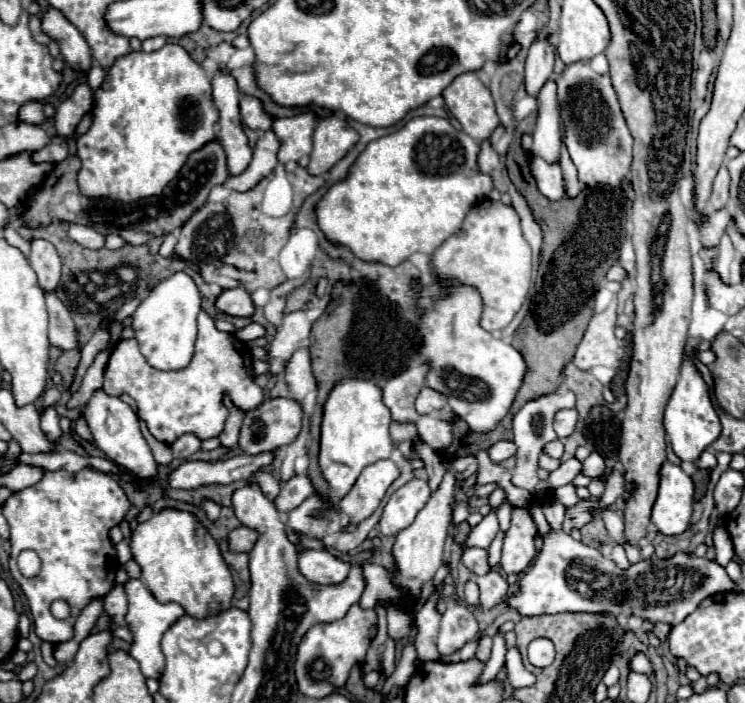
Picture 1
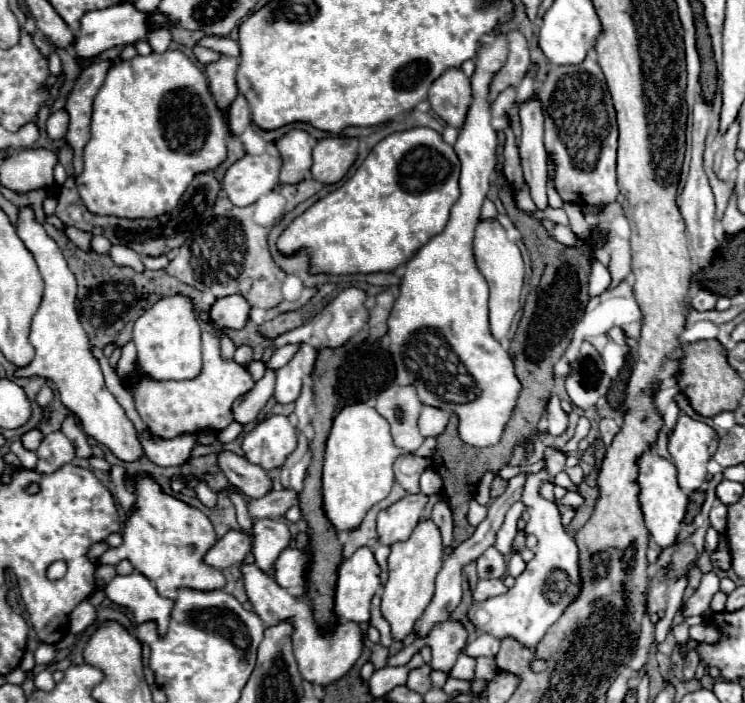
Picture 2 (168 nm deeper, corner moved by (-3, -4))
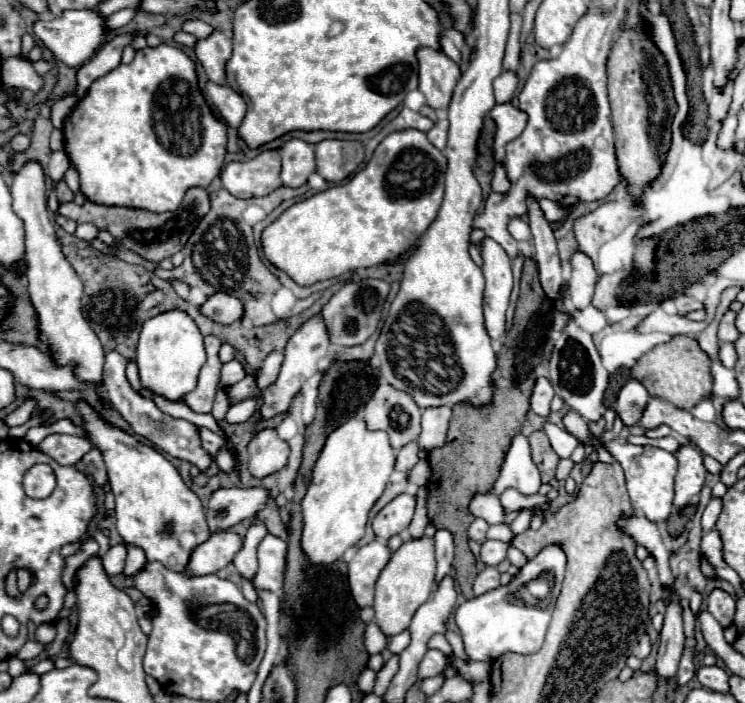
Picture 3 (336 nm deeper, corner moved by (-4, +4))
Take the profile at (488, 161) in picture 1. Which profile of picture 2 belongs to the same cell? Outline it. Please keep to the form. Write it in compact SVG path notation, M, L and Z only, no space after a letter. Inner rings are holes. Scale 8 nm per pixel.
M497 33L491 45L483 45L477 51L475 73L471 77L471 105L469 105L465 123L459 129L457 143L453 145L461 161L461 175L459 175L461 195L457 203L451 207L449 223L443 229L443 233L435 235L427 245L423 245L423 249L419 249L419 253L415 253L415 257L405 265L405 273L399 285L399 297L387 321L389 353L395 363L395 381L399 385L413 385L423 405L457 413L459 437L473 447L489 447L501 439L503 427L509 421L517 395L521 391L521 383L515 377L515 369L513 369L513 361L509 353L499 345L499 341L493 339L489 331L489 319L487 319L489 289L473 257L473 233L477 227L481 205L489 191L491 173L497 163L495 159L497 135L495 135L495 129L491 127L491 107L487 101L487 93L491 87L491 77L495 77L495 73L503 67L505 57L507 57L505 33Z

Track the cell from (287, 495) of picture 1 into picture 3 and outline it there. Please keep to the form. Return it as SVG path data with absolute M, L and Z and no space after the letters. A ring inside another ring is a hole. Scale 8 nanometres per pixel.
M262 487L254 489L218 489L214 491L210 505L206 507L208 525L212 531L228 529L242 519L256 517L270 499L270 491Z

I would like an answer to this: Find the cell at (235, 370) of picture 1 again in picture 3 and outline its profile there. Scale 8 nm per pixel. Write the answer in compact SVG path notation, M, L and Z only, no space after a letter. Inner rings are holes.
M208 335L208 337L204 337L204 347L208 353L208 361L200 369L198 385L194 391L190 391L182 397L182 401L196 413L210 413L212 411L214 397L220 387L220 371L222 371L222 363L218 359L220 339L214 335Z

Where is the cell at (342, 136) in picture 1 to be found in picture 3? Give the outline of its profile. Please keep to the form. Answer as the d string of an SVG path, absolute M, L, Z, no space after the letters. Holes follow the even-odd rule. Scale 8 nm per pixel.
M324 139L316 145L316 171L332 183L346 179L364 161L364 145L360 141Z

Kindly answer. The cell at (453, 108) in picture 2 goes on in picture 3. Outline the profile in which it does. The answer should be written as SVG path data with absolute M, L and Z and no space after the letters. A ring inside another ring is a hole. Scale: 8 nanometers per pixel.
M418 49L416 57L420 61L418 89L424 93L426 103L432 109L446 109L450 105L454 87L462 75L460 67L442 51L434 49Z

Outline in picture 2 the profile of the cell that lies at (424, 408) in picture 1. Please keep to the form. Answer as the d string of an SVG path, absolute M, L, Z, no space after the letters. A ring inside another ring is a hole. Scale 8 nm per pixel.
M423 407L419 417L419 429L423 437L439 437L449 423L449 413L435 407Z

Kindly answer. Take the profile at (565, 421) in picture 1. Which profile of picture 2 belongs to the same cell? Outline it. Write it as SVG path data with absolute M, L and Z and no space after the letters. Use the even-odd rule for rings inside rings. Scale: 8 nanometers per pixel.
M551 395L549 401L547 401L545 421L547 421L547 431L549 431L551 435L563 435L565 429L567 429L569 419L567 419L567 413L561 409L557 395Z

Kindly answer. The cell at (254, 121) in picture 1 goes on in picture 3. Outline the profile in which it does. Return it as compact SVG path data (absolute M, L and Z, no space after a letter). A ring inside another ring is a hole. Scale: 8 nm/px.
M208 83L206 95L208 95L210 105L220 113L220 117L226 121L226 125L238 127L242 123L244 113L246 113L246 101L240 93L236 93L228 85Z

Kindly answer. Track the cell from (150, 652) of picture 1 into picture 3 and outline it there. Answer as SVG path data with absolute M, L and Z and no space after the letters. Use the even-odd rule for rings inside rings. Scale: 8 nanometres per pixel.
M128 545L128 559L126 559L126 567L124 567L124 575L126 577L134 577L138 571L142 571L146 567L146 555L142 549L130 547Z

